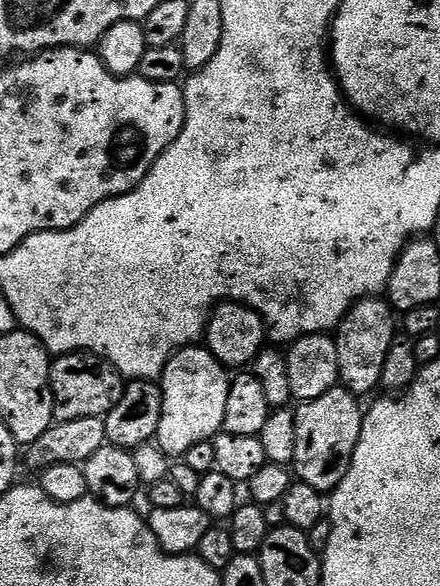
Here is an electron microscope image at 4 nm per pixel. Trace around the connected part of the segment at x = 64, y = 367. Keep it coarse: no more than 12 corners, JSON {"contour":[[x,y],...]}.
{"contour":[[63,354],[51,366],[55,420],[106,418],[125,377],[108,360]]}

